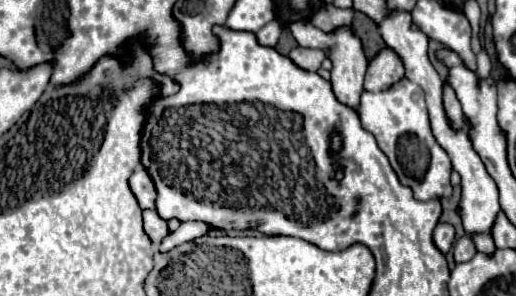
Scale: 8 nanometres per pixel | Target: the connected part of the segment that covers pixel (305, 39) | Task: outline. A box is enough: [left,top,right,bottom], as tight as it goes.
[289,21,367,107]

